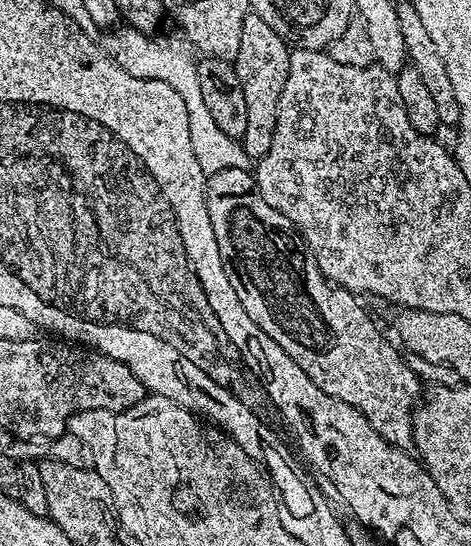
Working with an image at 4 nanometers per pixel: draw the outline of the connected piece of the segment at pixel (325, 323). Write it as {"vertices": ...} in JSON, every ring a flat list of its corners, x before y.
{"vertices":[[225,169,209,174,206,206,216,235,216,247,220,247,224,275,228,275,232,291,236,291,236,299,240,299,240,307,244,307,250,318,269,337,276,339,296,363,300,363,304,375,308,375,320,391,356,407,385,441,409,450,414,443,414,411,423,392,422,385,413,367,398,354,399,346,378,330,369,311,358,302,361,300,346,289,335,287,325,277,295,225,280,215,280,211,264,203,250,169]]}

